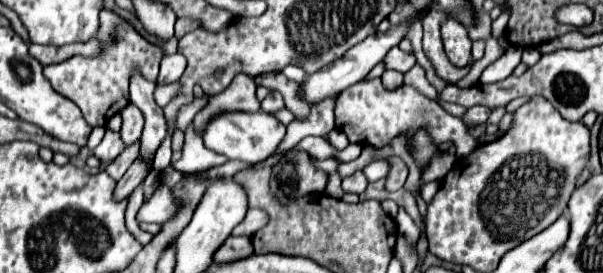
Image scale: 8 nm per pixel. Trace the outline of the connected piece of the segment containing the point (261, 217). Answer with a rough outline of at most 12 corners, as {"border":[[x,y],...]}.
{"border":[[260,208],[248,210],[244,222],[232,236],[252,236],[268,224],[268,214]]}

